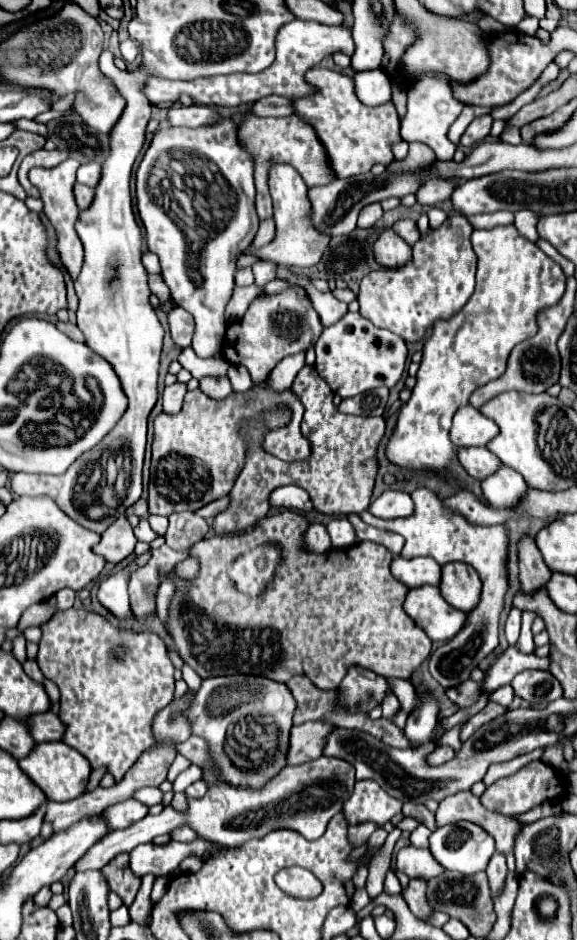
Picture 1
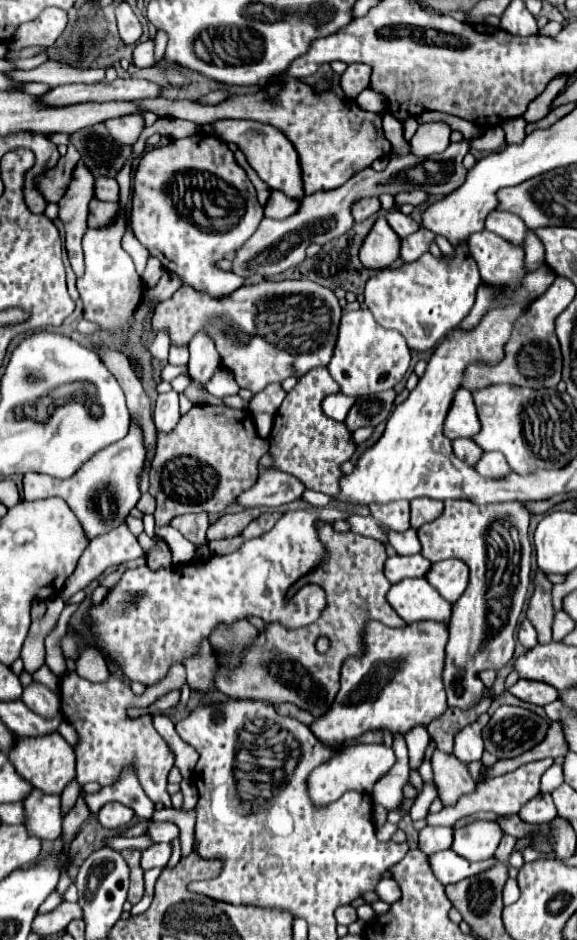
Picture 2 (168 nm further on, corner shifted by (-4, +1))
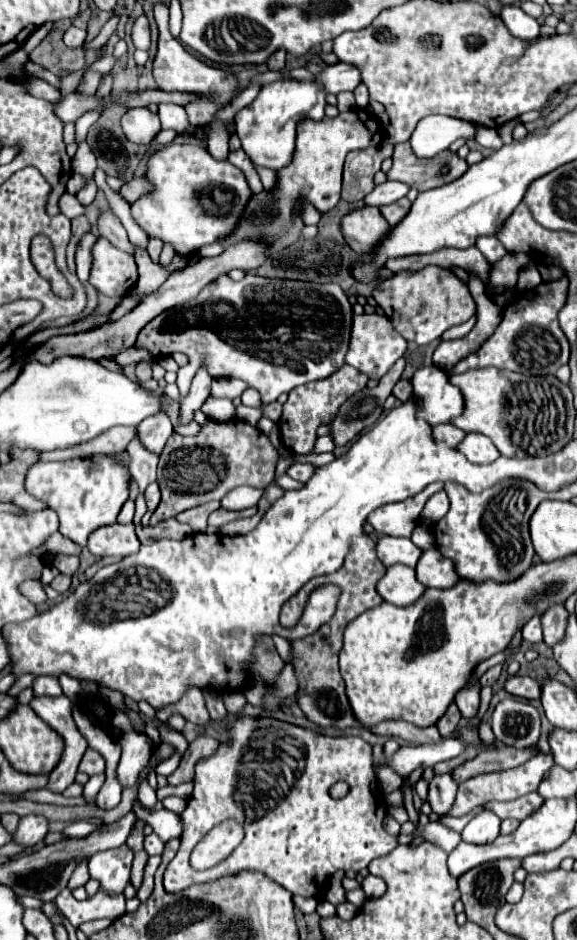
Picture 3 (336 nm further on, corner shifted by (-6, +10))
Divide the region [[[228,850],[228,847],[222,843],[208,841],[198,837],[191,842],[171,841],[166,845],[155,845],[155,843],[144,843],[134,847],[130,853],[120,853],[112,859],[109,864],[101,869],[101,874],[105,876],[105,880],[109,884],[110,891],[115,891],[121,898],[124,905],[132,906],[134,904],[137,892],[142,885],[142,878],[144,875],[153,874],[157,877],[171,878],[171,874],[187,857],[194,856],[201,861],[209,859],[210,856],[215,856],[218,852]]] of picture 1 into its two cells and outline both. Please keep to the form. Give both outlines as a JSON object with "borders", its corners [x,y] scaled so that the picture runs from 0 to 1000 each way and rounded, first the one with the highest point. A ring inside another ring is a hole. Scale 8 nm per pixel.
{"borders":[[[[343,890],[331,896],[296,895],[288,899],[250,897],[232,901],[224,909],[224,921],[232,931],[248,934],[265,930],[272,933],[296,934],[296,930],[324,912],[336,911],[348,916],[395,904],[385,897]]],[[[208,907],[175,924],[175,930],[189,940],[191,948],[199,948],[215,963],[232,962],[237,949],[246,941],[246,934],[232,931],[224,921],[224,909]]]]}

